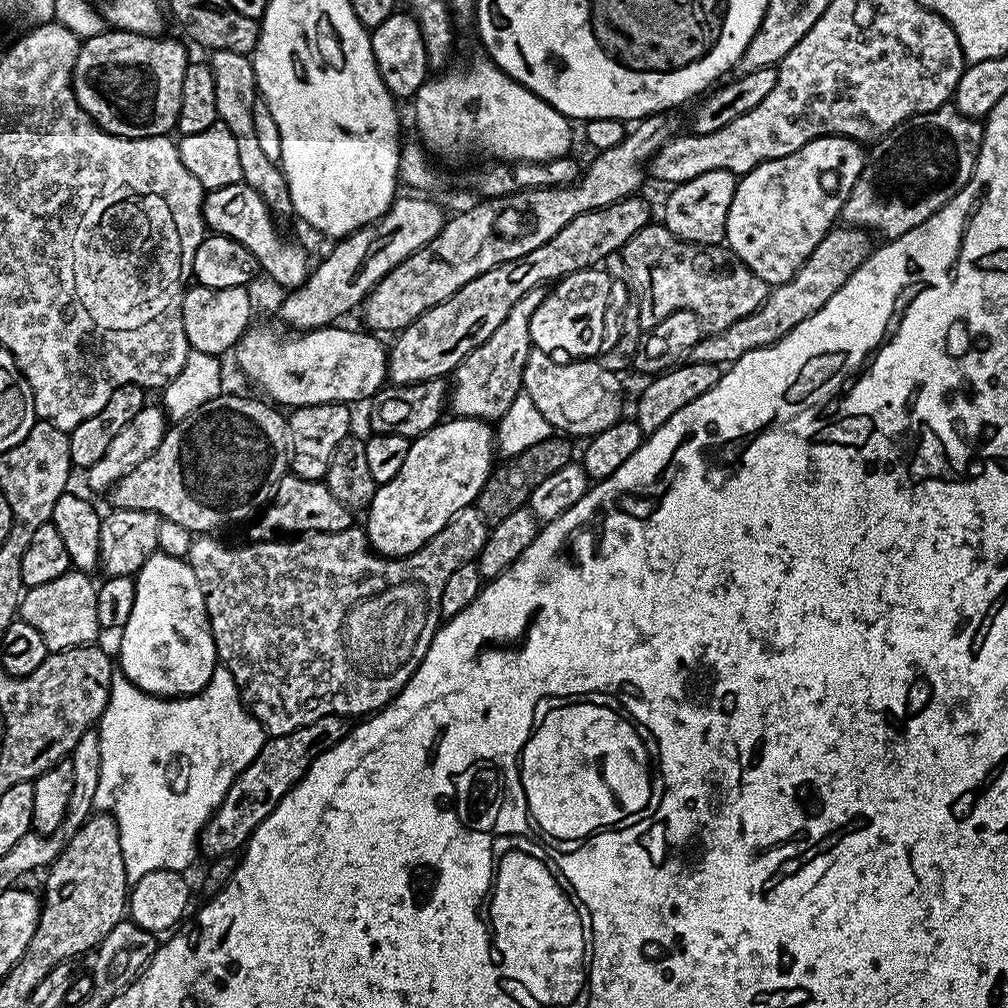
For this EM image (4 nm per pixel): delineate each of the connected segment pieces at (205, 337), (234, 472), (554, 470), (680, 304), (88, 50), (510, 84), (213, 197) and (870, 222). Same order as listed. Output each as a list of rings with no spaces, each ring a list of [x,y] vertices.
[[[192,286],[185,291],[182,310],[182,326],[186,330],[188,347],[194,352],[205,352],[211,356],[231,353],[240,343],[240,337],[248,331],[252,320],[252,300],[248,297],[249,289],[227,288],[214,290]]]
[[[221,394],[198,406],[198,410],[186,418],[175,421],[165,431],[160,445],[110,489],[111,507],[155,512],[164,520],[186,526],[186,530],[193,534],[212,534],[217,531],[215,528],[231,520],[244,520],[251,512],[259,513],[271,501],[277,482],[290,468],[285,413],[260,400],[252,396]]]
[[[551,434],[516,456],[507,457],[502,462],[505,464],[497,463],[486,478],[482,490],[477,494],[474,505],[484,515],[489,525],[502,522],[502,518],[514,514],[514,510],[525,507],[528,499],[534,494],[534,490],[538,490],[540,483],[546,482],[550,474],[558,474],[562,466],[573,463],[571,443],[573,444],[573,441],[563,435]]]
[[[649,222],[645,228],[638,230],[630,242],[622,249],[624,256],[624,272],[628,275],[628,284],[636,295],[636,308],[641,329],[652,328],[662,318],[674,314],[678,310],[690,310],[700,319],[709,333],[721,332],[728,326],[734,326],[738,318],[746,318],[762,306],[767,298],[770,285],[762,282],[758,274],[754,274],[732,253],[732,249],[720,244],[691,244],[689,240],[678,238],[669,228],[660,222]]]
[[[105,30],[81,43],[72,89],[82,110],[99,128],[122,138],[166,136],[175,129],[182,102],[182,74],[186,74],[190,57],[178,41],[166,37]]]
[[[479,55],[465,68],[449,67],[443,74],[433,75],[416,91],[416,128],[424,148],[436,158],[471,152],[509,162],[567,157],[573,127],[569,117],[507,76],[487,55]]]
[[[241,182],[211,189],[204,198],[204,222],[209,233],[242,242],[242,246],[254,254],[259,271],[263,275],[265,272],[274,283],[281,284],[284,290],[295,290],[307,280],[310,263],[303,246],[280,237],[272,211],[248,184]]]
[[[954,106],[905,120],[871,145],[872,152],[870,148],[860,177],[840,211],[840,220],[854,228],[871,230],[877,237],[884,236],[880,238],[895,238],[922,226],[926,218],[942,210],[968,185],[983,141],[984,124],[962,115]]]

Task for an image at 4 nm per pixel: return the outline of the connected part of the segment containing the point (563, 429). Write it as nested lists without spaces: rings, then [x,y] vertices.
[[[534,350],[526,358],[524,367],[524,387],[522,391],[530,396],[530,401],[538,408],[546,422],[557,433],[567,434],[569,437],[584,436],[591,438],[597,436],[606,426],[614,426],[616,420],[621,419],[620,412],[620,380],[617,373],[610,370],[602,370],[602,366],[592,358],[572,358],[568,364],[559,364],[559,359],[553,358],[549,353]]]

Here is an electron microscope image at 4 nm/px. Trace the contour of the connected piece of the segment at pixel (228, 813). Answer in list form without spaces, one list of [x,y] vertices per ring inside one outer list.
[[[327,716],[318,718],[318,722],[310,722],[310,726],[302,726],[290,734],[273,736],[265,739],[262,750],[258,750],[258,758],[242,770],[234,778],[230,790],[222,798],[222,802],[212,813],[208,825],[200,832],[198,848],[208,858],[217,856],[232,856],[239,853],[248,843],[252,831],[266,819],[278,806],[278,802],[297,784],[306,774],[306,770],[330,746],[342,742],[344,735],[348,733],[349,721],[343,716]]]

